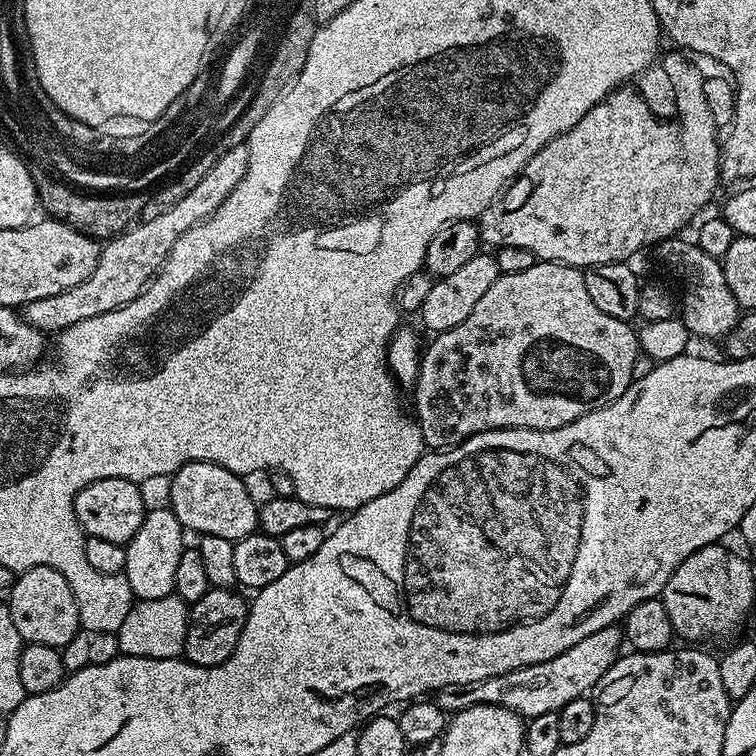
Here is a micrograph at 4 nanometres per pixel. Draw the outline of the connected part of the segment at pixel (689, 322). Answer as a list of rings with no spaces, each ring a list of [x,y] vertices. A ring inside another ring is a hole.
[[[669,238],[660,241],[655,249],[656,256],[660,260],[665,260],[668,264],[676,267],[676,272],[680,275],[680,280],[688,284],[684,288],[684,300],[679,301],[678,312],[693,337],[705,336],[708,340],[719,341],[728,335],[730,329],[734,327],[736,321],[742,315],[742,309],[736,303],[734,294],[730,294],[730,286],[726,286],[724,269],[721,261],[710,258],[702,249],[696,247],[695,243],[688,244],[681,238]]]

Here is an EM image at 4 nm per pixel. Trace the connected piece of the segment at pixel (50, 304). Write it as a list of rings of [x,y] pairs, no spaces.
[[[244,144],[221,153],[220,157],[217,155],[213,159],[210,170],[206,170],[206,175],[202,177],[202,182],[198,182],[194,190],[190,190],[178,202],[174,202],[174,206],[170,206],[168,211],[160,212],[149,220],[140,220],[127,232],[122,232],[107,241],[100,249],[97,266],[85,281],[79,282],[76,286],[70,286],[60,294],[40,298],[25,305],[22,308],[24,320],[30,322],[30,326],[34,326],[42,333],[59,334],[78,322],[86,322],[86,318],[98,318],[98,314],[118,310],[134,298],[138,298],[141,290],[164,265],[174,242],[178,242],[178,238],[186,230],[190,230],[194,225],[201,224],[208,216],[212,216],[214,210],[218,210],[222,202],[226,202],[226,198],[246,174],[248,149]]]

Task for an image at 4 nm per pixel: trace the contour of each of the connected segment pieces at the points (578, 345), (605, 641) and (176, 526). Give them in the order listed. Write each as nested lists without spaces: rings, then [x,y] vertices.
[[[541,260],[532,264],[526,270],[518,270],[518,274],[502,274],[482,294],[482,298],[470,310],[466,322],[458,322],[445,332],[435,333],[432,341],[427,341],[420,357],[420,369],[414,385],[416,391],[416,412],[414,419],[416,425],[422,430],[422,438],[425,445],[432,450],[453,448],[461,444],[466,438],[474,434],[482,434],[486,430],[502,430],[503,428],[521,428],[522,430],[558,430],[558,426],[566,426],[586,414],[590,414],[599,408],[605,408],[613,404],[620,395],[632,384],[634,374],[634,362],[641,355],[640,341],[635,327],[627,320],[610,318],[610,314],[598,310],[594,301],[590,299],[590,293],[586,290],[583,271],[573,268],[571,264],[555,264],[552,260]]]
[[[619,627],[603,628],[598,630],[598,634],[590,634],[590,638],[582,638],[582,642],[574,642],[570,650],[562,650],[562,654],[546,662],[534,662],[530,666],[522,666],[518,670],[466,686],[440,688],[434,694],[434,702],[446,714],[455,714],[479,704],[505,707],[523,718],[560,712],[566,702],[588,696],[599,685],[602,674],[606,674],[613,662],[620,659],[620,644],[622,648],[624,643],[624,634]]]
[[[149,507],[144,514],[142,526],[138,526],[138,534],[128,541],[124,553],[123,576],[130,582],[130,590],[136,600],[150,598],[166,598],[175,593],[174,573],[178,571],[178,558],[182,558],[186,547],[186,529],[178,522],[171,507]]]

